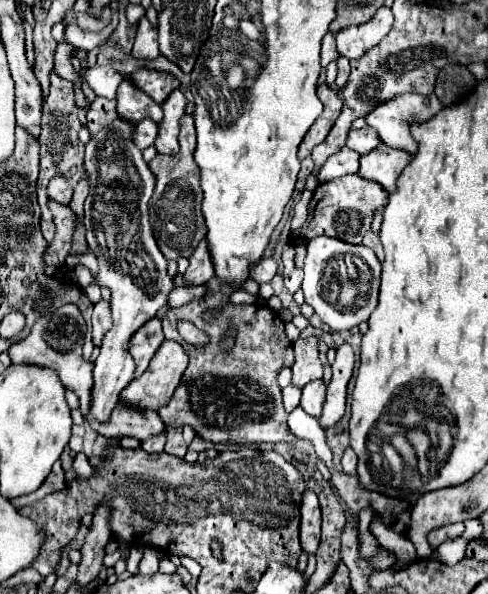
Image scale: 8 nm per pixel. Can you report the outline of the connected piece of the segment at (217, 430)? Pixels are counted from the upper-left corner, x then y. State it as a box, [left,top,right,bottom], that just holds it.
[158,299,298,445]

